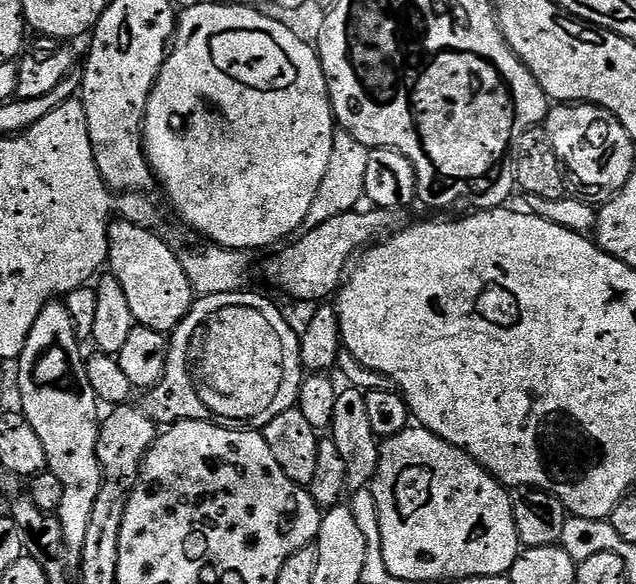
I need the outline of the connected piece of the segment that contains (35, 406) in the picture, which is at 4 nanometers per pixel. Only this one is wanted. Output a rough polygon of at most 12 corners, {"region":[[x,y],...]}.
{"region":[[65,303],[18,356],[20,411],[81,553],[102,485],[100,401]]}

